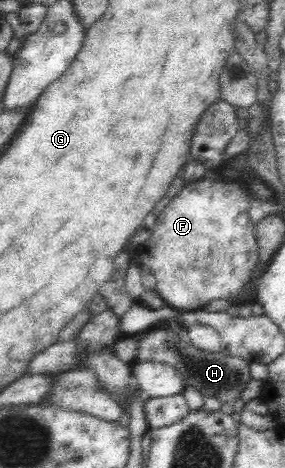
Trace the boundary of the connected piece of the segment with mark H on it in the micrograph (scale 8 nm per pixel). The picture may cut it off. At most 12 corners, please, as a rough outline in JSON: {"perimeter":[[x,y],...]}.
{"perimeter":[[187,329],[140,334],[137,362],[172,365],[186,388],[232,403],[250,362],[198,350]]}

